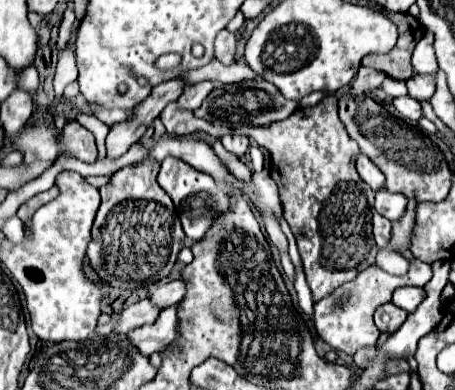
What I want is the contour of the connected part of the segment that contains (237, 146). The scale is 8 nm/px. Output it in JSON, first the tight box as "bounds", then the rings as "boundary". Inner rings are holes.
{"bounds":[222,135,248,157],"boundary":[[[226,135],[226,137],[222,137],[222,145],[224,145],[230,153],[234,153],[236,157],[242,157],[242,155],[246,153],[246,149],[248,149],[248,137]]]}

